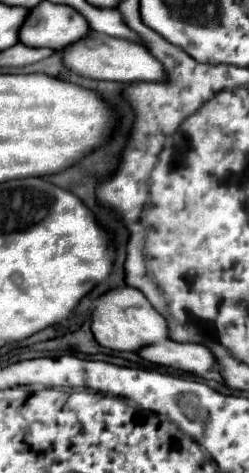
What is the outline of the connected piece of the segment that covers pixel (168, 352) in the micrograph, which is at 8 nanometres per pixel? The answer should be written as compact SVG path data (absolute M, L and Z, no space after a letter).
M172 339L158 341L158 345L146 345L146 349L140 349L138 355L154 365L166 365L180 371L190 371L196 375L202 375L210 369L214 369L214 357L212 353L198 343L178 343Z

